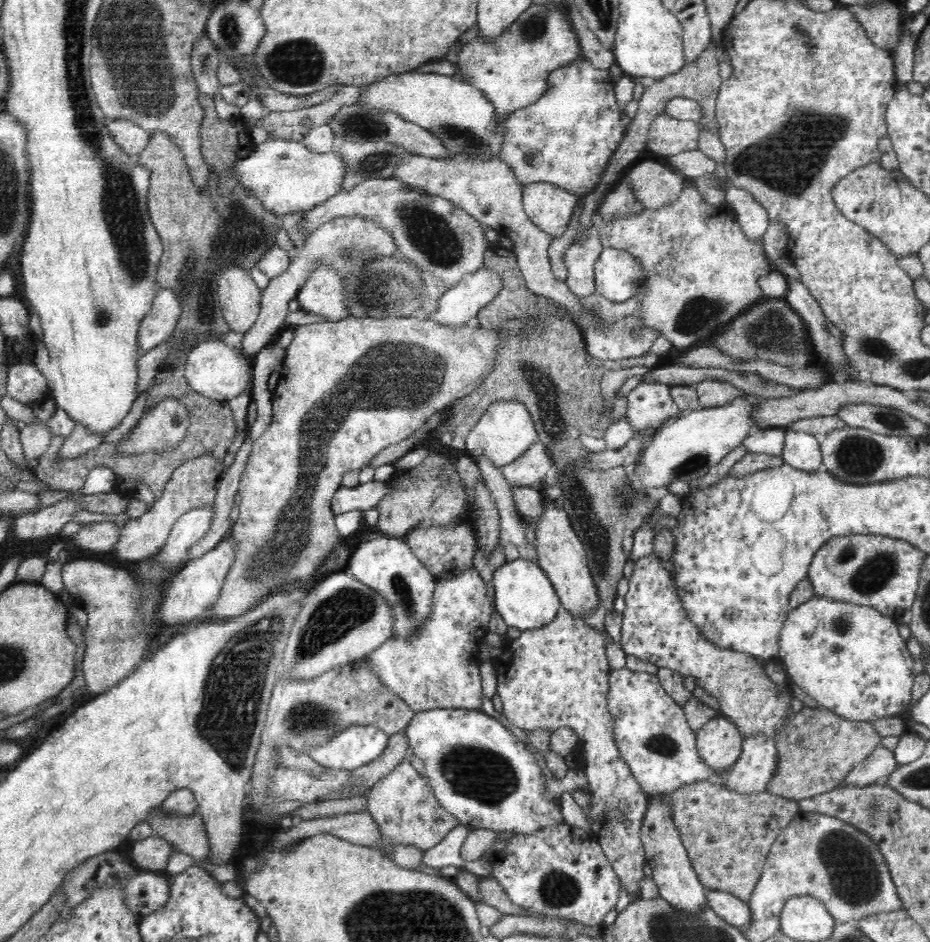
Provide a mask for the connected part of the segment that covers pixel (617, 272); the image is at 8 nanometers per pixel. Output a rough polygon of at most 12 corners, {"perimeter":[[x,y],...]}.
{"perimeter":[[604,248],[596,292],[612,302],[638,294],[641,266],[624,250]]}

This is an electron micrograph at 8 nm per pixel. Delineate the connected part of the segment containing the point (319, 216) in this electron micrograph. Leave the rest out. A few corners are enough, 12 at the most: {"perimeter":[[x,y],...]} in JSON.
{"perimeter":[[396,177],[304,213],[297,232],[361,216],[450,288],[483,266],[482,223]]}

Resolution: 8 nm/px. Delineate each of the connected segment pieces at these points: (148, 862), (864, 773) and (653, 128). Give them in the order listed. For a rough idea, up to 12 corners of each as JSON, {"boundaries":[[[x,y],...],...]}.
{"boundaries":[[[152,835],[134,841],[132,864],[164,873],[176,849]],[[878,745],[840,786],[866,786],[896,770],[895,754]],[[663,113],[648,131],[647,149],[670,156],[698,149],[698,123]]]}

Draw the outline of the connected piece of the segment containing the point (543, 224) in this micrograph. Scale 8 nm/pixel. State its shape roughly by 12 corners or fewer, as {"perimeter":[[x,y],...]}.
{"perimeter":[[543,182],[522,185],[528,218],[562,236],[579,196]]}

